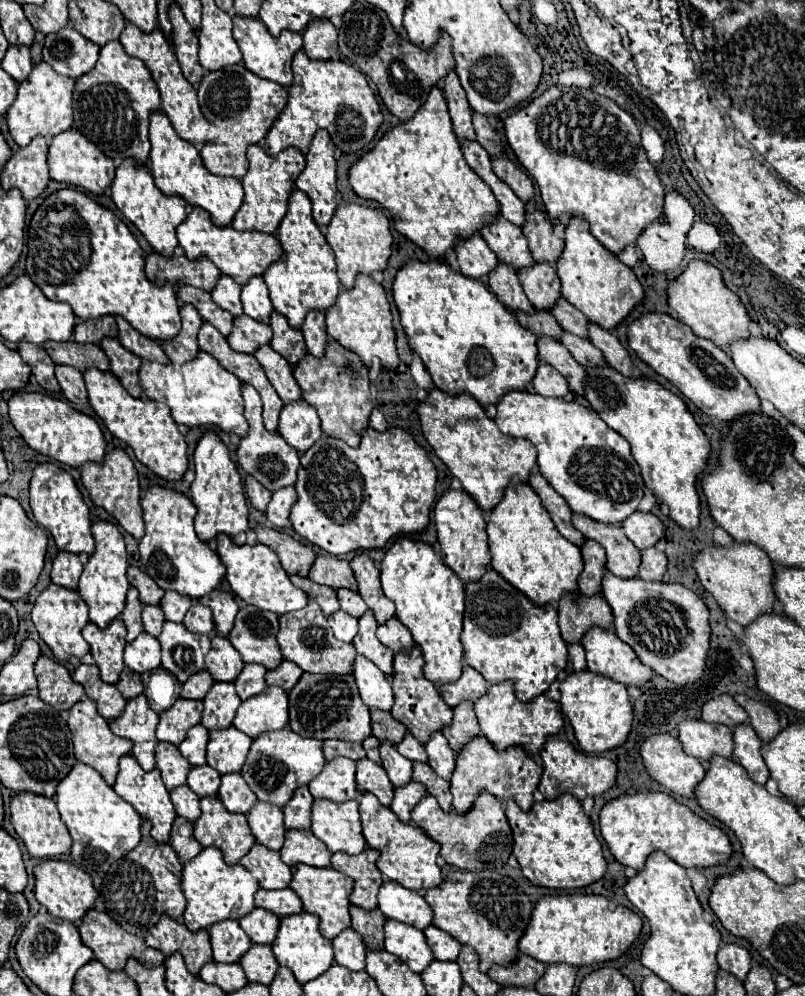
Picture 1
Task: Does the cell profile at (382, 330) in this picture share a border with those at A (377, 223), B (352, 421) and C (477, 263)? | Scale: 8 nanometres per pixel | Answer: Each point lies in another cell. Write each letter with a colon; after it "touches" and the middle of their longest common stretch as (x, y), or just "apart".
A: touches (355, 278)
B: touches (351, 351)
C: apart

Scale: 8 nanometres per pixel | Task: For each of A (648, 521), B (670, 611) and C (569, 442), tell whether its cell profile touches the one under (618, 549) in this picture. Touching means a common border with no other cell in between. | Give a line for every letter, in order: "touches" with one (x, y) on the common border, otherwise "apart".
A: touches (630, 539)
B: touches (620, 577)
C: touches (597, 521)

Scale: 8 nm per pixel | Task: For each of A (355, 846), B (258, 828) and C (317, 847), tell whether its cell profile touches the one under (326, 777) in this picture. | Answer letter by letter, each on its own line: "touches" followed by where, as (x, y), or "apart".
A: touches (335, 801)
B: apart
C: apart

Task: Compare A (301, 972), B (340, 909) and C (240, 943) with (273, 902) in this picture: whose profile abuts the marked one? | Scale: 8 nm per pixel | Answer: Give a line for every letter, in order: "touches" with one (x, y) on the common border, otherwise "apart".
A: touches (291, 915)
B: touches (298, 896)
C: apart

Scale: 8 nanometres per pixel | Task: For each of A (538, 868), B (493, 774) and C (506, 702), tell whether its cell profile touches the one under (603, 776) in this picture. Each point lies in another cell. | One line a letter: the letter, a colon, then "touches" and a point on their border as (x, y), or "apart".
A: touches (564, 793)
B: touches (541, 772)
C: touches (545, 742)

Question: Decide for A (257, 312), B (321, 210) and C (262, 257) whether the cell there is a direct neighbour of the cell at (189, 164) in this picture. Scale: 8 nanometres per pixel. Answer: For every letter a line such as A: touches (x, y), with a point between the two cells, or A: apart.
A: apart
B: apart
C: touches (210, 217)

